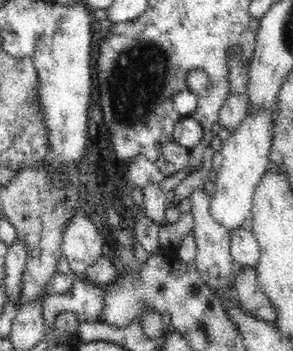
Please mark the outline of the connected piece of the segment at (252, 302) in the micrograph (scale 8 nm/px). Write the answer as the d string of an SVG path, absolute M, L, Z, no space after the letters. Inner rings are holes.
M243 267L233 286L237 290L238 306L247 314L269 324L276 321L275 307L260 288L254 267Z

